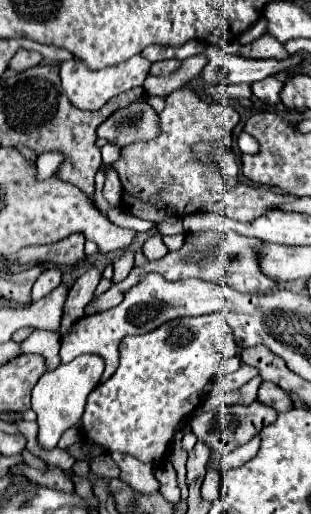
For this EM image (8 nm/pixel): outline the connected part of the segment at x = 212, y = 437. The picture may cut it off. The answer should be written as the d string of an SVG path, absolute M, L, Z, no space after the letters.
M254 401L250 405L230 405L230 407L220 407L218 411L208 411L208 413L202 413L200 417L194 417L192 433L200 441L204 441L212 447L212 467L220 469L220 459L224 459L224 455L228 455L236 447L240 447L246 441L250 441L252 437L256 437L260 433L260 429L270 425L276 417L278 417L278 413L260 401Z

